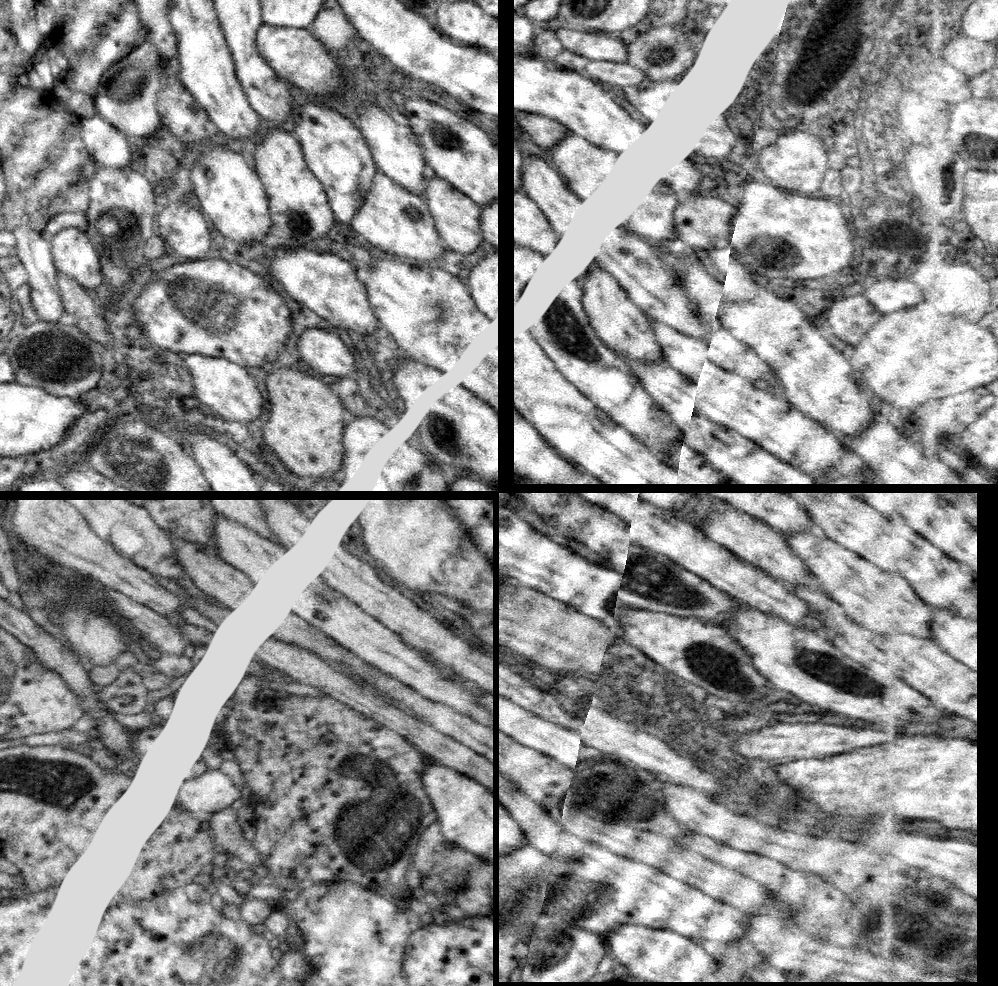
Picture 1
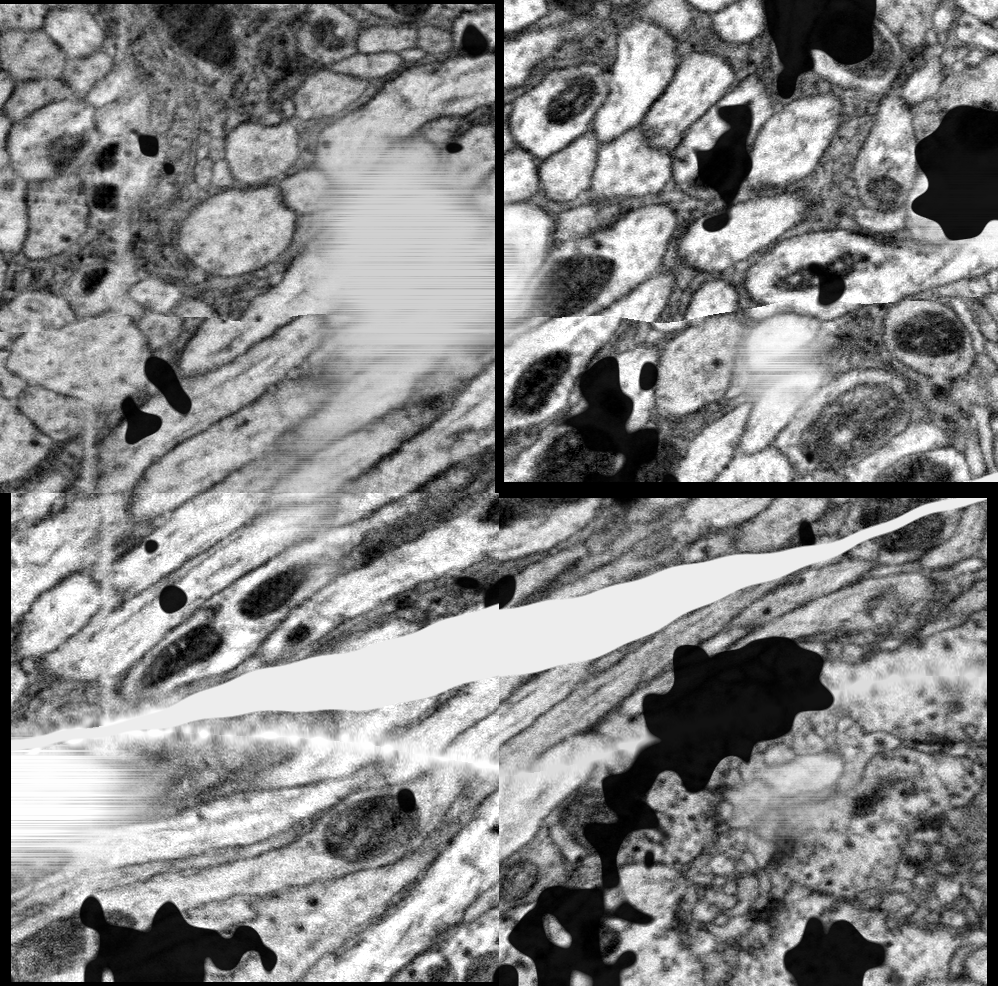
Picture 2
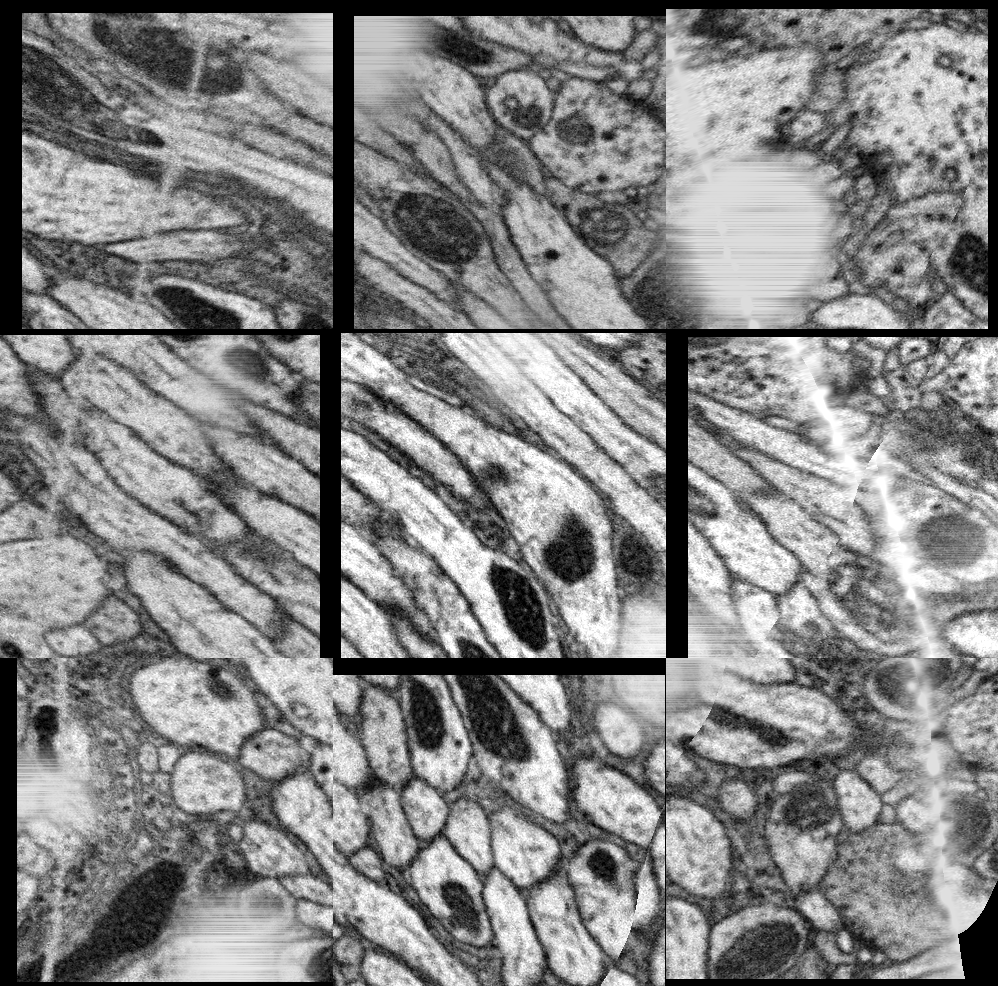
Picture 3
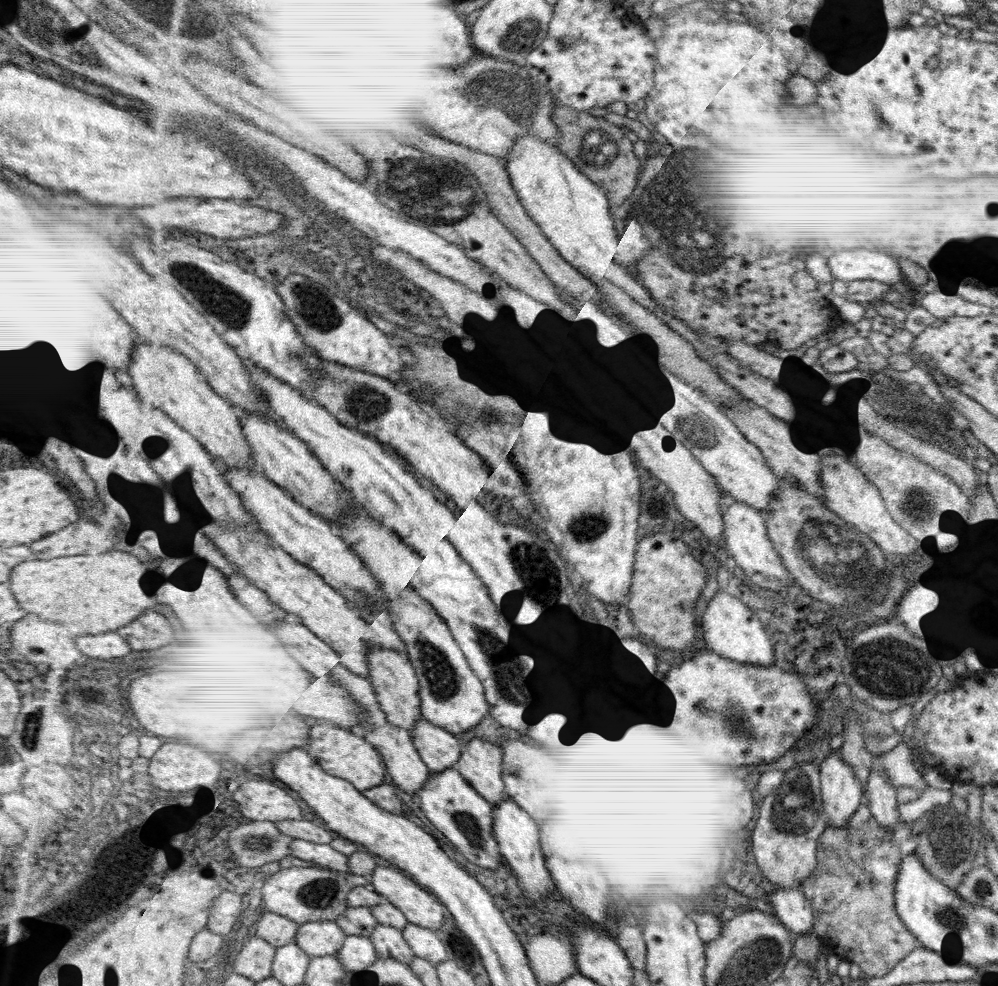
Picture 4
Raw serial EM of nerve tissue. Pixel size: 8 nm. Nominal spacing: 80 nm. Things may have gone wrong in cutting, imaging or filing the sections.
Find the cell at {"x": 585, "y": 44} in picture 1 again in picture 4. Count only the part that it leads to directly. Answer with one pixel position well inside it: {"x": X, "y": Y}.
{"x": 322, "y": 854}

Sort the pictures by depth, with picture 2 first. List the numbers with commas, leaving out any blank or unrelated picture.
2, 3, 4, 1

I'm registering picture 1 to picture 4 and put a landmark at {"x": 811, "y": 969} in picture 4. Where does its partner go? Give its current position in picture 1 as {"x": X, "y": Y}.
{"x": 70, "y": 77}

